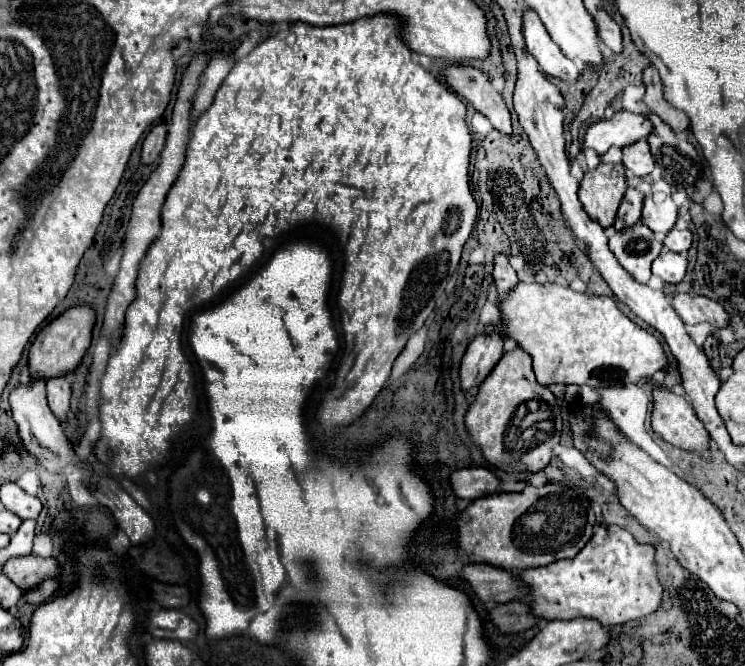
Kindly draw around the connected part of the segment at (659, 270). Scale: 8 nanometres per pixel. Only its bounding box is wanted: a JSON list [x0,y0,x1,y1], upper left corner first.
[653,249,687,283]

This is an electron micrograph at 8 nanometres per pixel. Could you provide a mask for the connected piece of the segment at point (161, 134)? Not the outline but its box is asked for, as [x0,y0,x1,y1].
[141,123,167,165]

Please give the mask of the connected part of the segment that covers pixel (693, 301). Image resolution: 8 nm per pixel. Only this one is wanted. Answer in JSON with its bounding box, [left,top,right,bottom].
[673,293,729,331]

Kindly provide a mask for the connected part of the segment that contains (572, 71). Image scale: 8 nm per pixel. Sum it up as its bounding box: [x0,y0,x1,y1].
[521,5,579,81]

